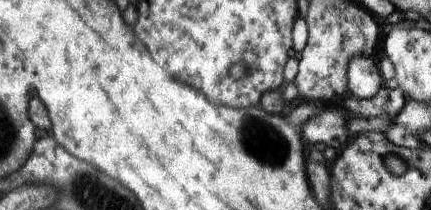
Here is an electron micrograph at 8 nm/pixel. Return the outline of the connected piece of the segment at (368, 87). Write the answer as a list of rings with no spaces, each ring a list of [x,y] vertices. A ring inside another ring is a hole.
[[[357,57],[348,67],[349,93],[355,99],[373,99],[383,85],[378,62],[370,57]]]

